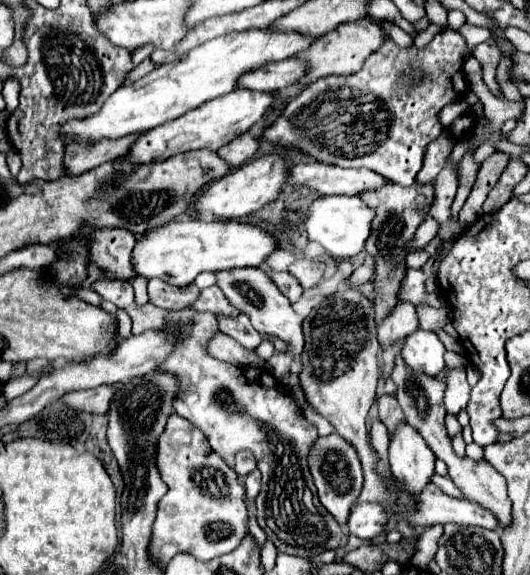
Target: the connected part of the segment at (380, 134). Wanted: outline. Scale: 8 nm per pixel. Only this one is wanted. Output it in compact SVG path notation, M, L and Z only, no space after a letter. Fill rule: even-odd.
M443 30L435 34L435 38L421 50L415 46L410 48L399 48L393 44L391 38L383 38L383 44L379 50L375 50L371 56L367 56L363 68L351 76L327 76L319 78L311 86L307 86L297 98L293 98L281 116L265 128L263 136L271 144L283 146L283 148L293 148L301 154L311 156L317 162L323 164L337 164L343 168L369 168L377 174L387 176L387 180L399 184L399 186L411 186L415 182L417 172L421 170L425 148L429 142L433 142L441 134L441 122L439 122L439 110L455 100L461 100L467 92L469 86L465 82L463 74L463 64L471 56L471 50L465 42L465 38L459 32L453 30ZM415 62L419 64L421 70L429 74L429 78L419 86L419 88L407 88L405 94L393 90L393 84L397 78L409 68L415 68Z

